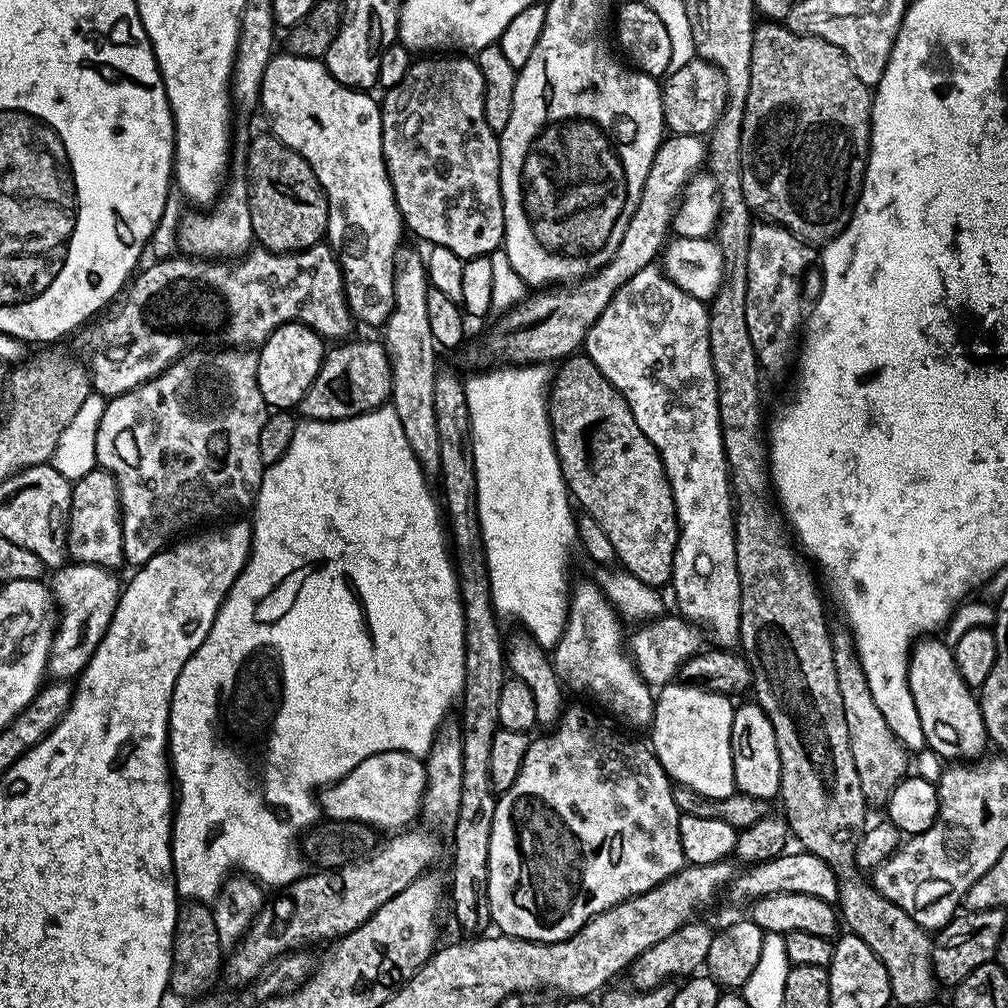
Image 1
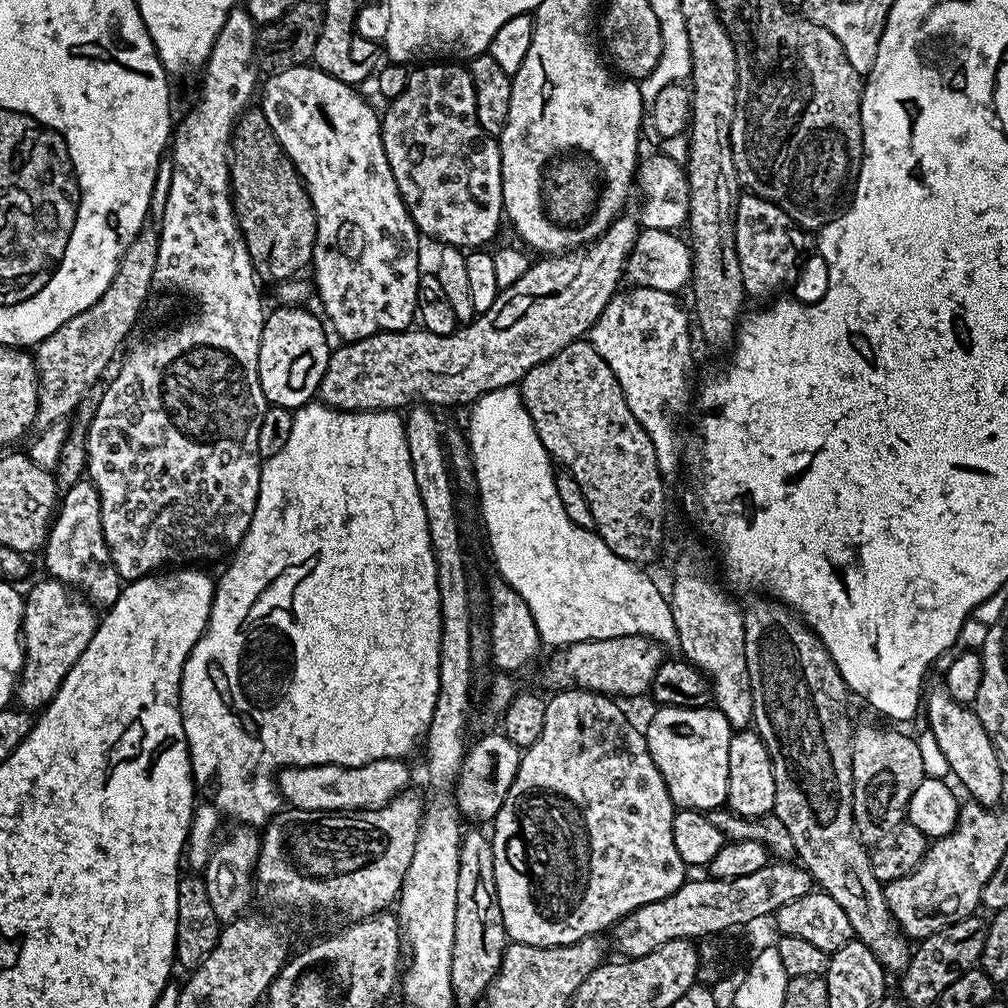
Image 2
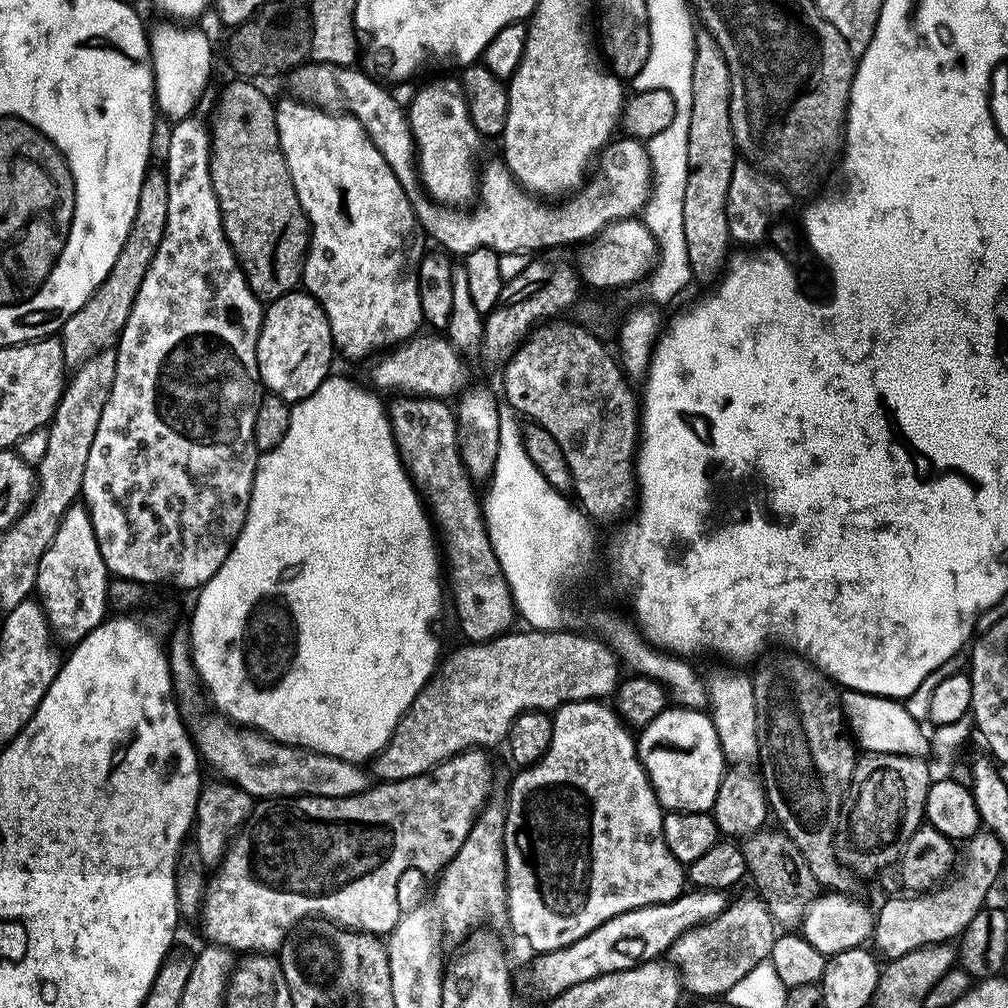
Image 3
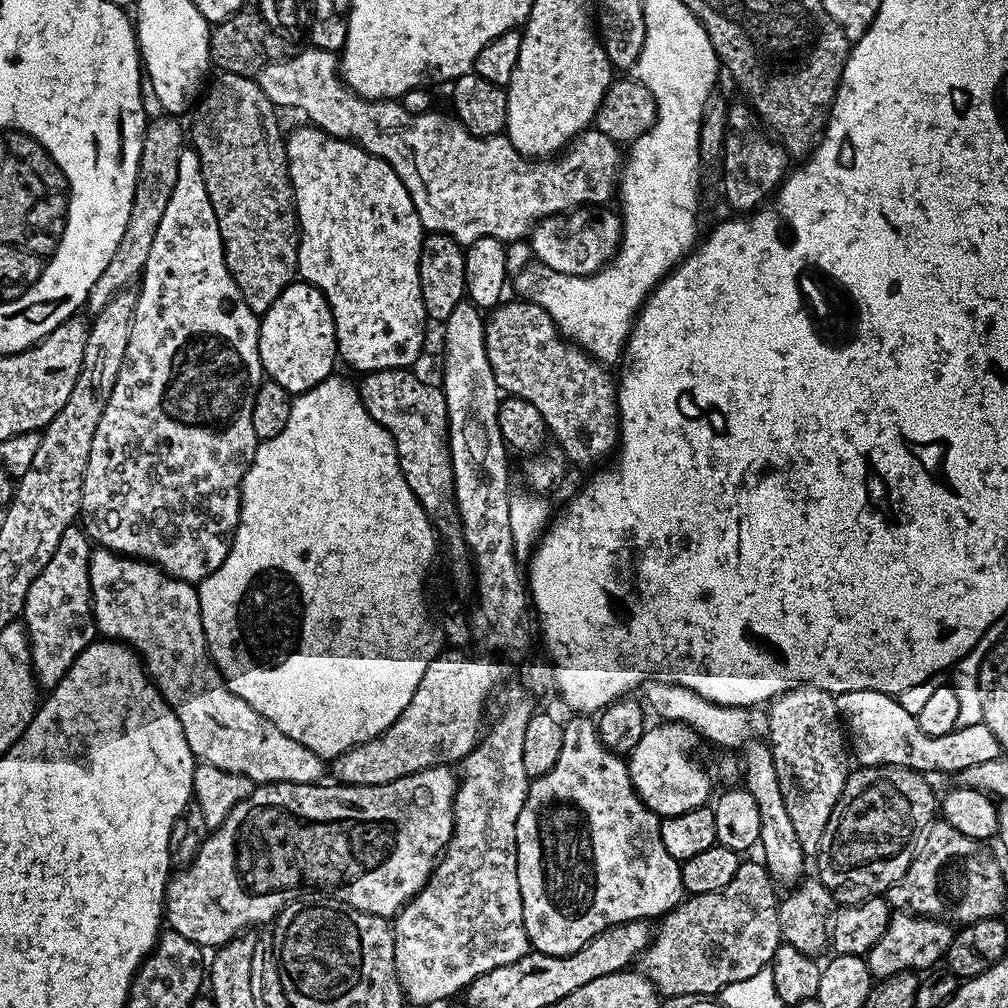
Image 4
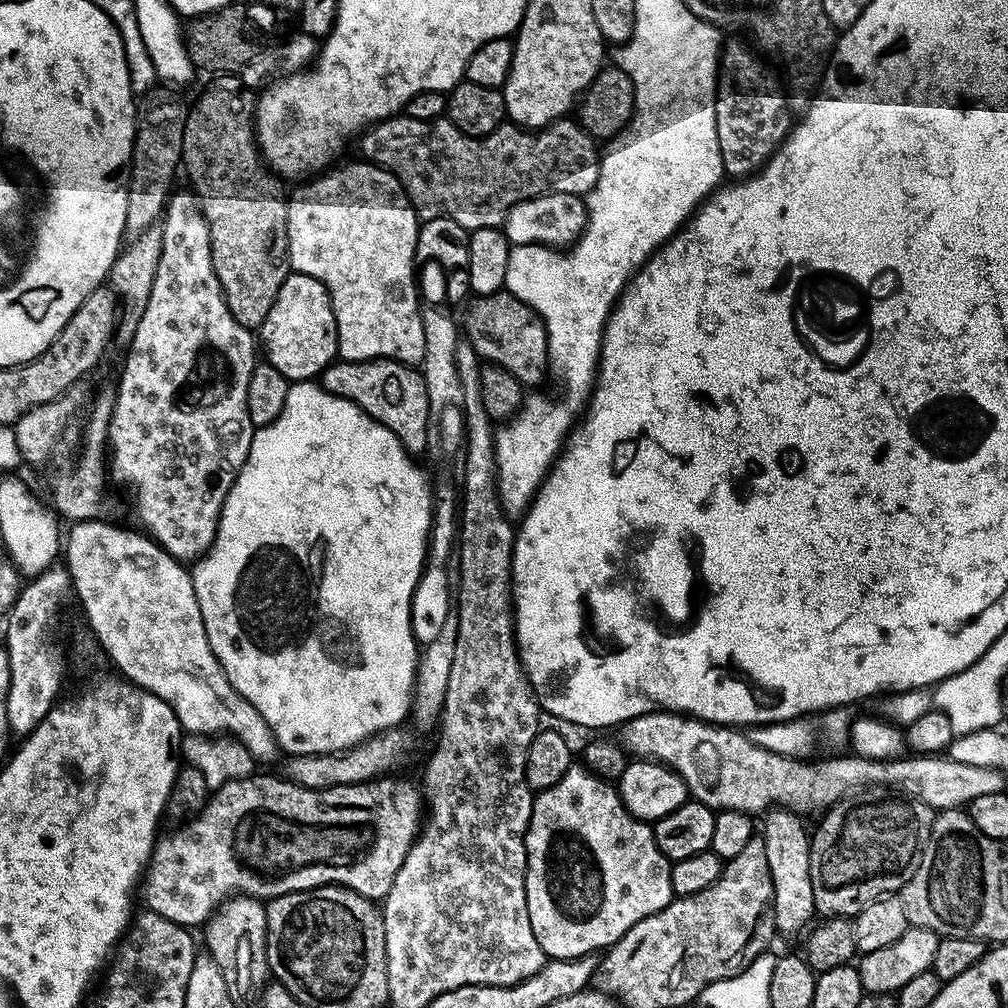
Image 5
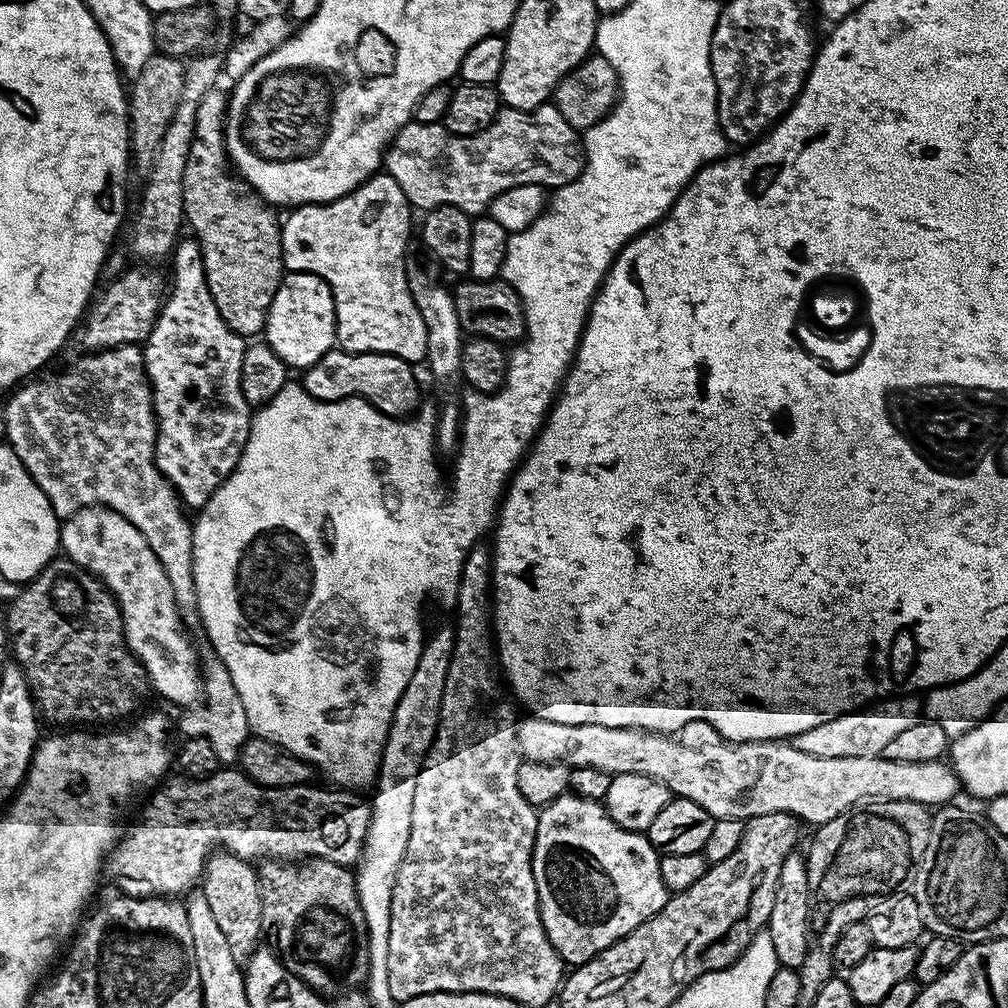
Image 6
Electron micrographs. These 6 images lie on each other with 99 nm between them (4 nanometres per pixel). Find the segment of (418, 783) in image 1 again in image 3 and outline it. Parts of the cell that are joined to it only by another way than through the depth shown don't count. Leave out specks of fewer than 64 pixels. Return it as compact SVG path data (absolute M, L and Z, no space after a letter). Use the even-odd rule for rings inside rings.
M216 714L211 715L197 726L196 732L194 728L194 743L199 755L222 772L225 781L249 792L254 798L346 798L364 792L370 786L369 773L364 773L359 763L327 756L321 752L311 752L308 748L296 748L292 744L279 744L263 732L231 723Z

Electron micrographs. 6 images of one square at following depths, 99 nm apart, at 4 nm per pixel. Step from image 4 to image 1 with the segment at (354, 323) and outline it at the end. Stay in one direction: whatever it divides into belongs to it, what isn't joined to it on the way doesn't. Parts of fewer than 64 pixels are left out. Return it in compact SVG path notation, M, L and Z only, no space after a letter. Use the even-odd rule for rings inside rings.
M291 54L273 55L272 61L266 66L264 77L262 78L262 86L260 87L260 104L262 112L268 115L268 120L272 123L270 128L271 135L276 136L290 150L294 150L302 158L306 158L308 165L314 170L314 174L318 178L318 182L322 186L322 190L328 199L328 234L326 243L333 252L336 253L336 259L340 262L340 267L344 270L344 293L346 294L346 302L348 308L352 311L353 317L357 321L360 320L364 324L383 325L388 315L392 312L394 306L394 278L396 277L396 262L402 251L400 239L406 236L404 221L400 219L400 211L396 205L394 198L394 190L392 183L388 177L388 171L384 165L384 151L382 150L382 118L380 117L381 105L364 90L355 88L347 88L342 86L329 73L320 60L311 60L310 58L302 58L301 56L293 56Z

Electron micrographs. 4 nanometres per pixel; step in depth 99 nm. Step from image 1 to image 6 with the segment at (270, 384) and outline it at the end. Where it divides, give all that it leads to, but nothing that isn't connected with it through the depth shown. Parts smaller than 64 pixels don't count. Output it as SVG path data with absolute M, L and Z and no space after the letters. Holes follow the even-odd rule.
M288 272L278 286L278 294L274 294L274 302L270 302L262 336L289 369L303 370L317 364L336 344L336 303L332 288L309 272Z

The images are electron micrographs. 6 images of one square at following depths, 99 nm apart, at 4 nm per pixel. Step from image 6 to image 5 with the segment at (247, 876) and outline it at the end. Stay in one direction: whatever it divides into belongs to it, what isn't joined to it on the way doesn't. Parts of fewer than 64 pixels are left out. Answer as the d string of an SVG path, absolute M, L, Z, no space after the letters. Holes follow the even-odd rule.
M229 896L212 913L203 932L204 940L208 943L207 955L218 962L218 970L222 970L222 978L226 978L226 986L233 1000L241 1005L251 1000L252 1003L259 1001L270 980L265 905L252 896Z

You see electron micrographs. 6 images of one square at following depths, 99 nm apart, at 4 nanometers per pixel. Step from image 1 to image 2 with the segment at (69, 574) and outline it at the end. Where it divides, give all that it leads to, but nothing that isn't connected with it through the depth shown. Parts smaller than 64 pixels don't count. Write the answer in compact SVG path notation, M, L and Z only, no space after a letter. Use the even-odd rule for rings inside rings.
M43 579L26 592L24 620L20 623L24 665L20 668L14 696L25 710L43 709L54 698L66 674L70 674L74 662L78 662L82 650L94 638L98 623L97 609L87 599L75 600L73 589L61 580Z

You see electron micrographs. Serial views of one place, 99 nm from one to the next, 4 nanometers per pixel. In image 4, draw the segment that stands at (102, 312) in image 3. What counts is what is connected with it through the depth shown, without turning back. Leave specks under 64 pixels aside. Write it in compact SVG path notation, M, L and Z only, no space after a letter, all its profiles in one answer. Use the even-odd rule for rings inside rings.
M162 115L157 120L147 121L142 142L142 154L138 162L138 178L134 190L134 202L130 210L130 222L126 222L126 231L122 233L122 242L114 250L114 258L106 262L106 270L98 274L98 282L88 295L87 311L100 313L124 288L135 285L143 275L146 258L150 258L150 245L154 243L154 234L158 234L158 222L162 222L162 213L170 202L170 193L174 190L174 181L178 178L178 157L186 147L186 128L179 124L175 115Z

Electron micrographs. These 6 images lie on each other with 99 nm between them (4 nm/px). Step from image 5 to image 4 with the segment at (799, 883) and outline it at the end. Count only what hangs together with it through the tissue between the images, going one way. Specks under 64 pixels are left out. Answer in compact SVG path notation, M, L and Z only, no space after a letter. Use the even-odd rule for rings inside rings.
M753 738L743 745L742 751L744 751L742 764L746 769L742 780L748 791L754 794L754 802L758 802L758 814L762 814L759 843L759 847L764 848L762 863L777 885L795 885L805 875L803 872L806 854L798 842L798 834L794 834L794 825L790 822L790 814L786 814L786 802L782 802L782 790L778 790L778 774L774 770L771 749L767 743Z

